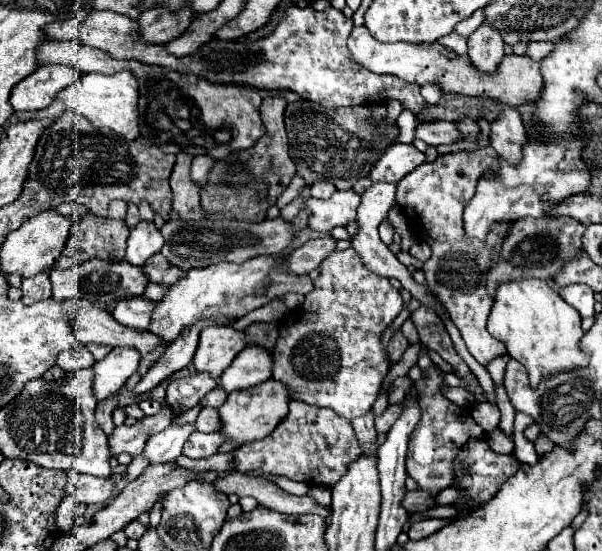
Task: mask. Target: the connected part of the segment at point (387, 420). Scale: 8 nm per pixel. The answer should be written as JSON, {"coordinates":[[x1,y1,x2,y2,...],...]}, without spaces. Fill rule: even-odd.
{"coordinates":[[401,402,401,404,391,404,377,420,375,420,375,426,377,426,377,432,383,432,383,434,387,434,389,430,391,430,391,426,395,424,395,420,401,416,401,412,403,412,403,406,405,406,405,402]]}

